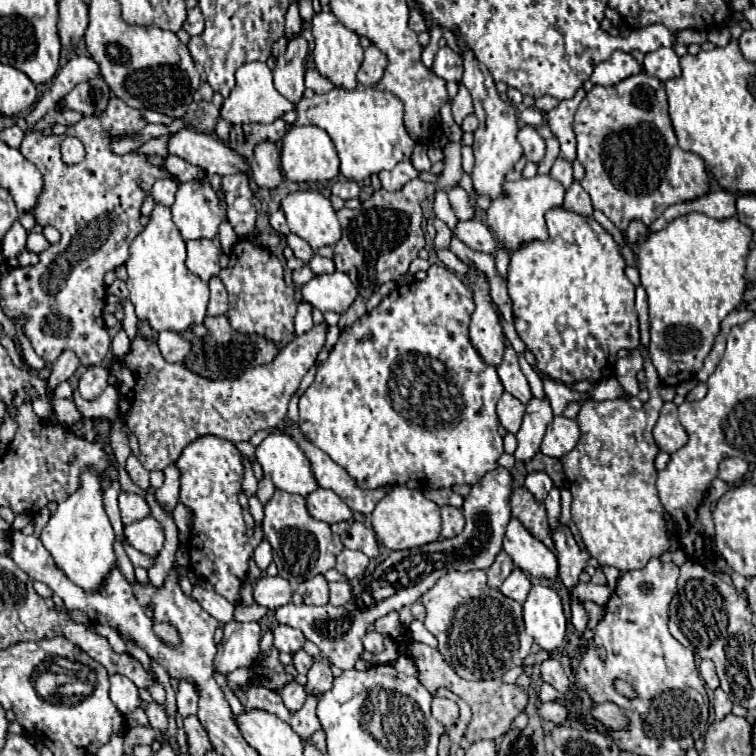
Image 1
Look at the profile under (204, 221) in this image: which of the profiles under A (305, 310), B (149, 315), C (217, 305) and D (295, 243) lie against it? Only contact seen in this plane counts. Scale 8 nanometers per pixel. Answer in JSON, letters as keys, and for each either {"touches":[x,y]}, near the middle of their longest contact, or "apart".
{"A":"apart","B":{"touches":[176,225]},"C":"apart","D":"apart"}

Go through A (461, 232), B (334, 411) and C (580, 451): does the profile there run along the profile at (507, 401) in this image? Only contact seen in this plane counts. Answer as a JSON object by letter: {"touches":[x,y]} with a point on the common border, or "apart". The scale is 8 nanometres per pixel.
{"A":"apart","B":{"touches":[495,408]},"C":"apart"}

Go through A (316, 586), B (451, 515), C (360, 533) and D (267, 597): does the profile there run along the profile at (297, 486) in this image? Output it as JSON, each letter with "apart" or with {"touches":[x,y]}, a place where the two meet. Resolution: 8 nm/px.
{"A":"apart","B":"apart","C":"apart","D":"apart"}

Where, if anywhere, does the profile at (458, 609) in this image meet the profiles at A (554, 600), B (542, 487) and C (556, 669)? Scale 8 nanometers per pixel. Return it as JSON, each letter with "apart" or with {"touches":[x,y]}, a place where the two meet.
{"A":{"touches":[525,628]},"B":"apart","C":"apart"}

